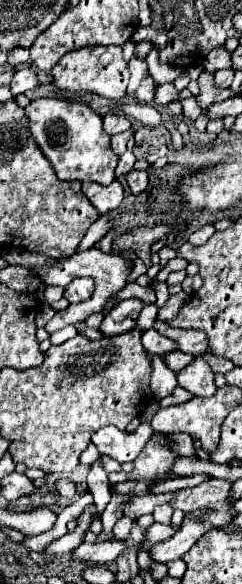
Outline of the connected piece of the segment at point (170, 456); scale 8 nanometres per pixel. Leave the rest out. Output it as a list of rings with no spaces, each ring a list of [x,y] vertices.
[[[153,433],[141,455],[135,459],[131,479],[113,485],[111,491],[123,497],[151,495],[153,485],[167,479],[175,479],[173,465],[177,459],[179,455],[173,451],[169,437],[163,433]]]

